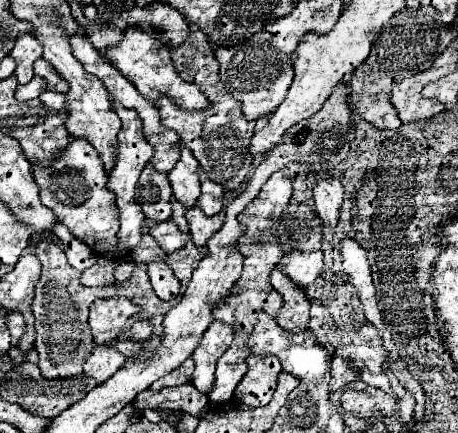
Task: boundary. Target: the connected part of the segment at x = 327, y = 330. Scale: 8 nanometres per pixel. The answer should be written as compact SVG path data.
M311 302L311 320L309 320L309 328L315 332L315 342L319 346L323 346L331 356L341 356L343 360L351 360L349 364L353 366L353 370L357 370L361 374L361 380L371 384L371 386L377 386L389 395L393 395L388 377L384 374L383 363L385 362L388 352L383 348L383 342L379 332L375 328L371 330L351 330L351 332L345 332L341 328L337 328L327 312L327 308L319 302Z

